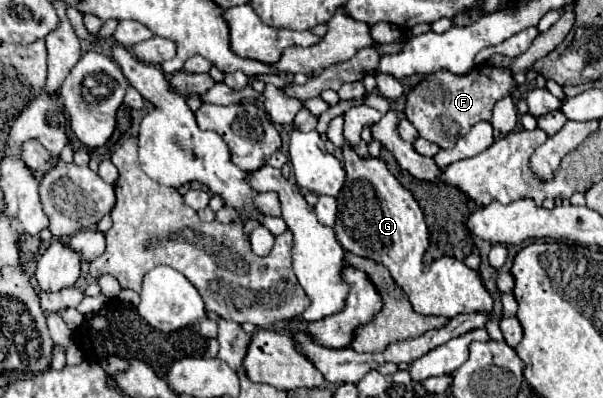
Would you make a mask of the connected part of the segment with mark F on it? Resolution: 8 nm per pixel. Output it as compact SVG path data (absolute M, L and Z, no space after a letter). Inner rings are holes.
M476 66L470 74L464 76L436 72L426 76L418 86L410 90L406 96L404 112L422 138L438 144L440 148L452 148L456 140L468 134L476 122L490 120L494 104L510 92L514 92L514 78L510 70Z

